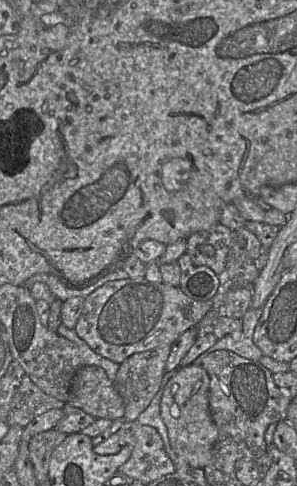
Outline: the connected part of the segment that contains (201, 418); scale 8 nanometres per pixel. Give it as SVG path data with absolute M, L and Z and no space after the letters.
M202 365L179 367L167 382L160 403L160 415L168 430L171 447L191 467L204 468L211 460L218 429L209 409L210 378Z

